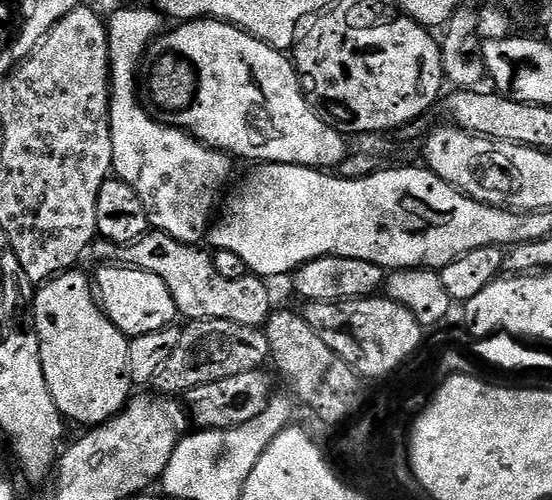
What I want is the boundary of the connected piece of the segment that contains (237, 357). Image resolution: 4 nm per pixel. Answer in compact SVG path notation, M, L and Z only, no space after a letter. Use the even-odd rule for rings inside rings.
M193 320L186 327L181 331L181 342L177 342L177 350L173 350L165 366L157 370L153 381L156 393L183 394L188 388L221 382L221 378L233 378L233 374L254 372L262 369L263 363L268 363L271 351L267 333L262 327L241 326L241 322L228 320Z

